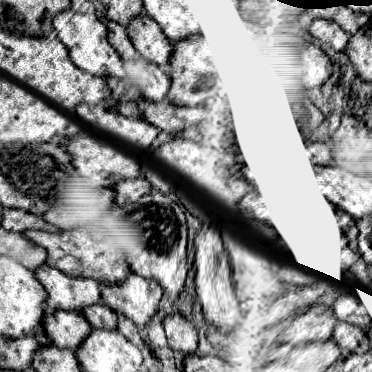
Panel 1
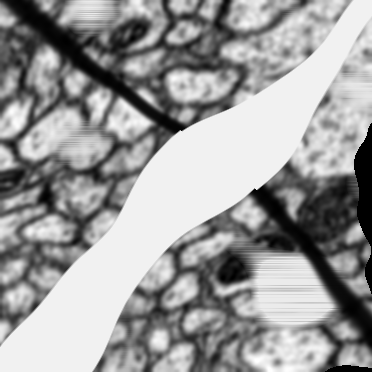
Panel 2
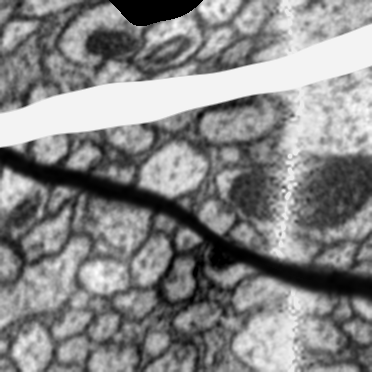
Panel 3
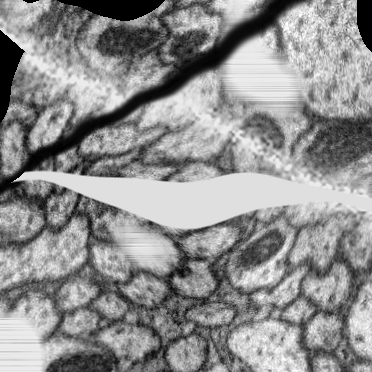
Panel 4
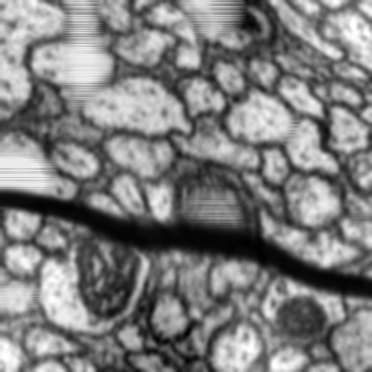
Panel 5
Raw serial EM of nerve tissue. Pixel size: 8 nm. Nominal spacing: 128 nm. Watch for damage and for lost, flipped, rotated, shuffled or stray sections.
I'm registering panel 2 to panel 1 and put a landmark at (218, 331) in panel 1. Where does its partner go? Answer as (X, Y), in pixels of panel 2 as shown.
(162, 326)

